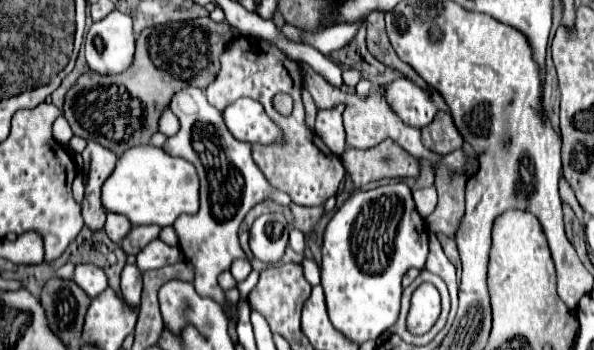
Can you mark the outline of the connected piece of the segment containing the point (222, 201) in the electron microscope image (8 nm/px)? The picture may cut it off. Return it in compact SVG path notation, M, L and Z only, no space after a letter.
M181 89L181 93L173 95L169 109L179 117L181 129L177 135L167 139L163 149L175 157L187 157L187 161L195 165L201 181L201 209L193 217L179 217L177 225L173 227L181 241L179 247L195 265L193 285L197 293L209 295L223 305L227 297L225 291L217 285L217 275L229 271L235 259L247 259L245 251L239 245L239 225L243 217L253 205L261 203L267 197L283 206L291 205L291 197L269 185L261 169L251 159L251 145L237 141L229 133L223 121L223 113L209 105L201 89Z

